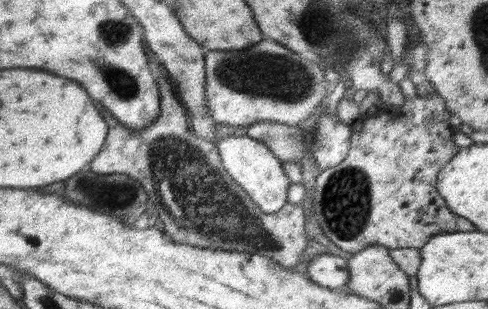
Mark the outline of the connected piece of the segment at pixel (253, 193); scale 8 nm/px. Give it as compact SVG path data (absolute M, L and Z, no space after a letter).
M233 135L220 140L216 146L224 169L264 214L274 214L289 202L288 190L291 182L284 174L283 162L265 144L250 139L247 135Z

